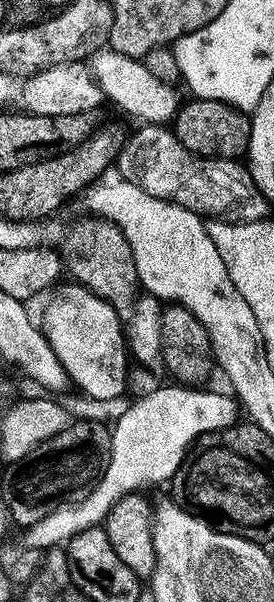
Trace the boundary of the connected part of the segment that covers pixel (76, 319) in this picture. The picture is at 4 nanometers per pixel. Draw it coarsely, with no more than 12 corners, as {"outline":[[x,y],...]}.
{"outline":[[60,285],[42,329],[70,381],[111,402],[127,386],[124,323]]}

